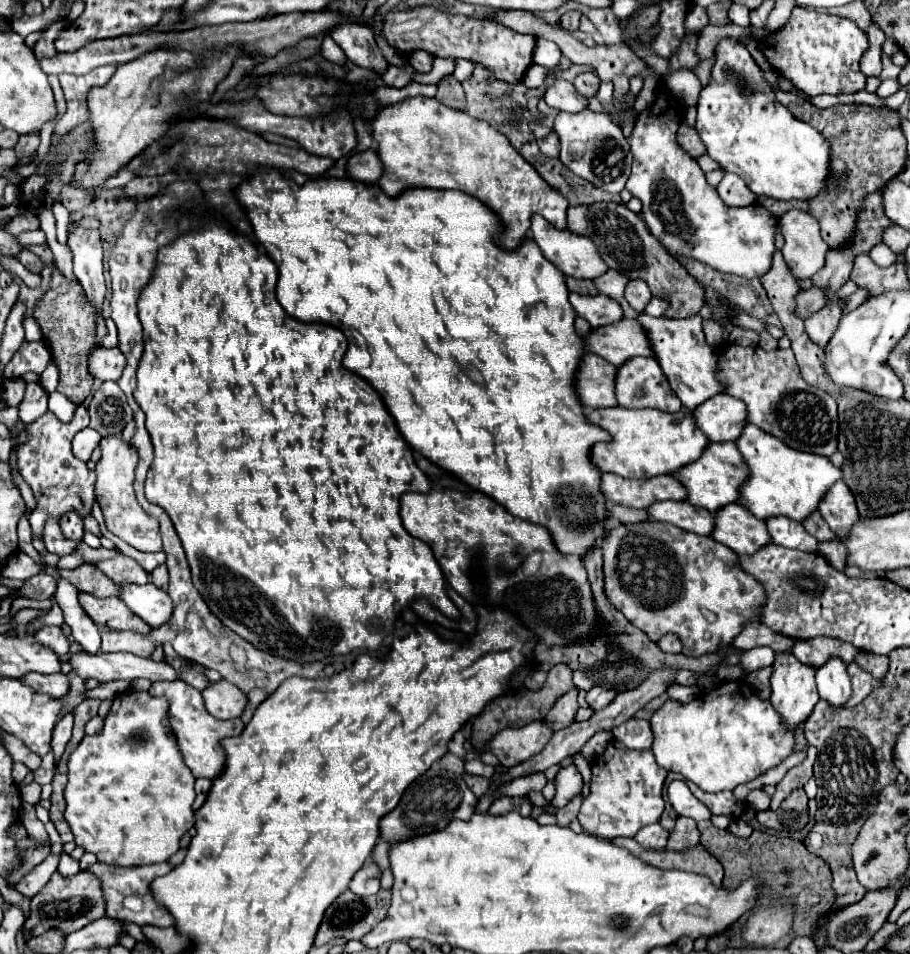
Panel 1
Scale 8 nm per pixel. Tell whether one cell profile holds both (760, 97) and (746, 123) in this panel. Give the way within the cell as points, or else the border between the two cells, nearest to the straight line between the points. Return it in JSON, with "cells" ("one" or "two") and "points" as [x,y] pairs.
{"cells":"one","points":[[749,121]]}

